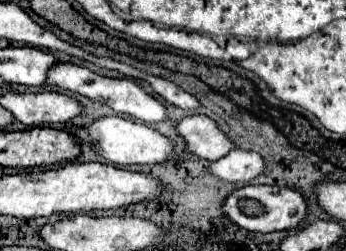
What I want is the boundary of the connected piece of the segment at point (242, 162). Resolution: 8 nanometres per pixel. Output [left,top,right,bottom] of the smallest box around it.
[209,149,265,185]

